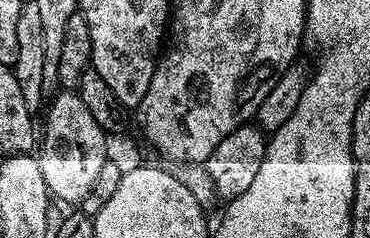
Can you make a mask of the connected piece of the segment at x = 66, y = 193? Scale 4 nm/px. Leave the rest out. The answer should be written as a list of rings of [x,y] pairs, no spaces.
[[[60,91],[56,95],[48,109],[48,122],[44,125],[38,160],[49,194],[55,200],[57,197],[58,200],[75,206],[86,199],[90,187],[94,187],[94,182],[102,171],[106,161],[106,134],[102,127],[98,127],[98,123],[94,123],[94,115],[86,111],[86,103],[82,103],[79,92]]]

